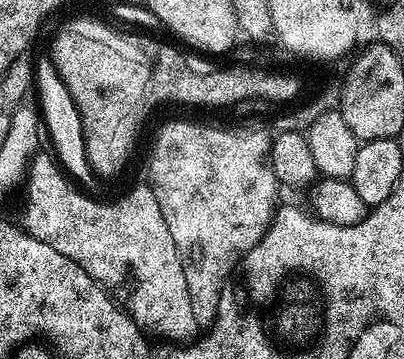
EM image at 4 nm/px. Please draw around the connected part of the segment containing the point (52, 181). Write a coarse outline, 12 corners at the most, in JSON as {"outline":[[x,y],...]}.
{"outline":[[51,154],[23,230],[86,269],[141,331],[198,324],[151,186],[95,203]]}

